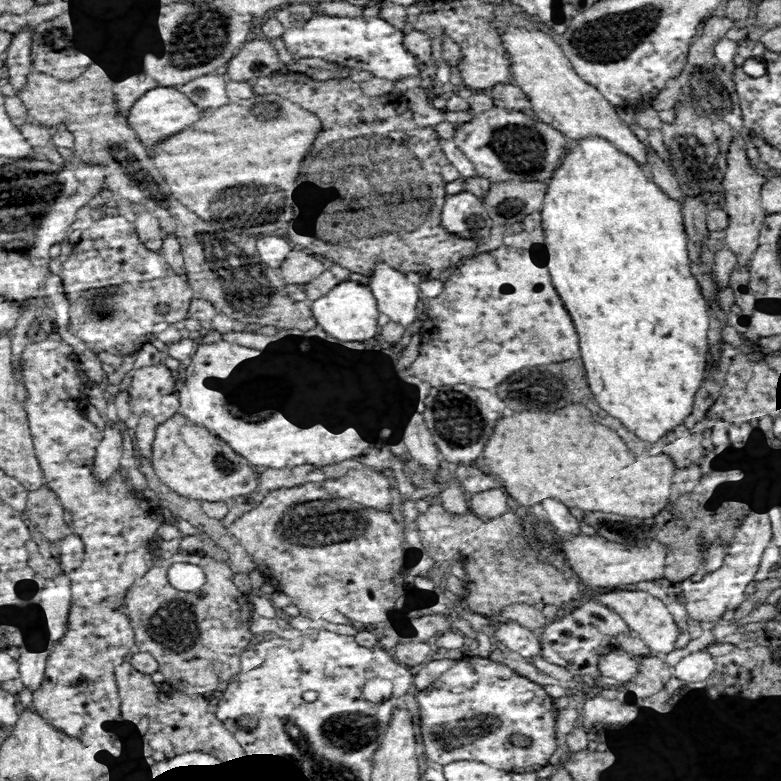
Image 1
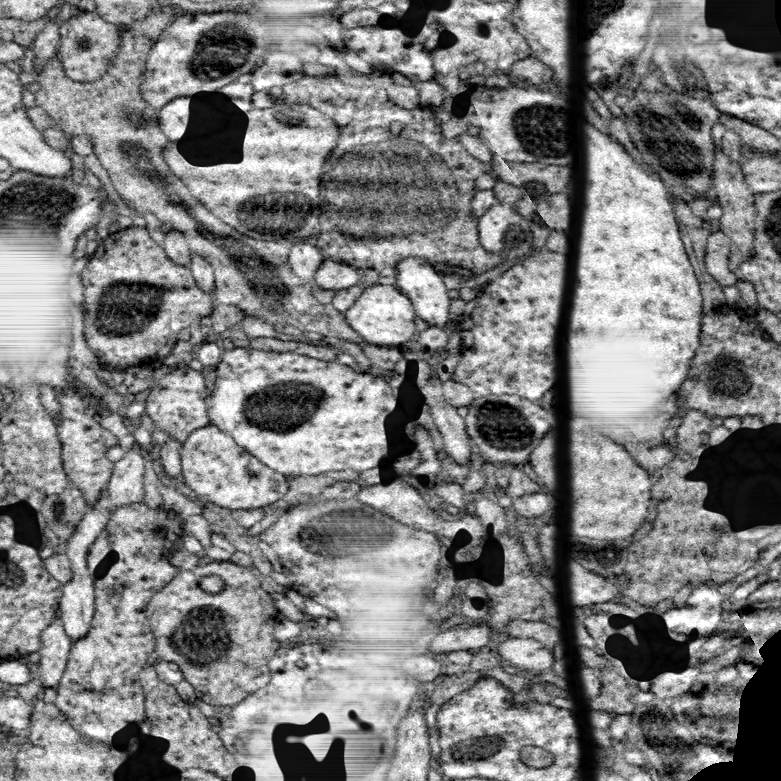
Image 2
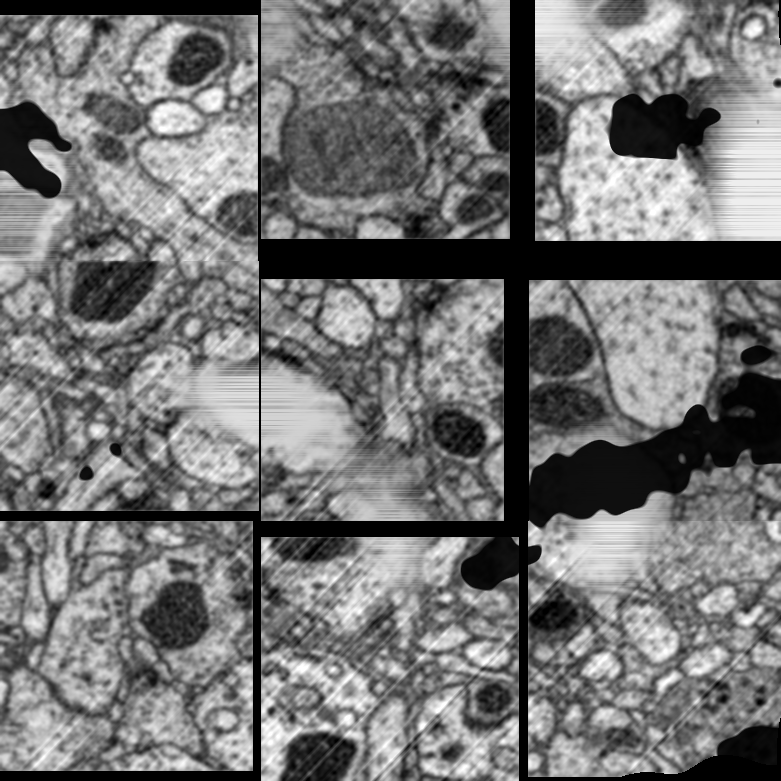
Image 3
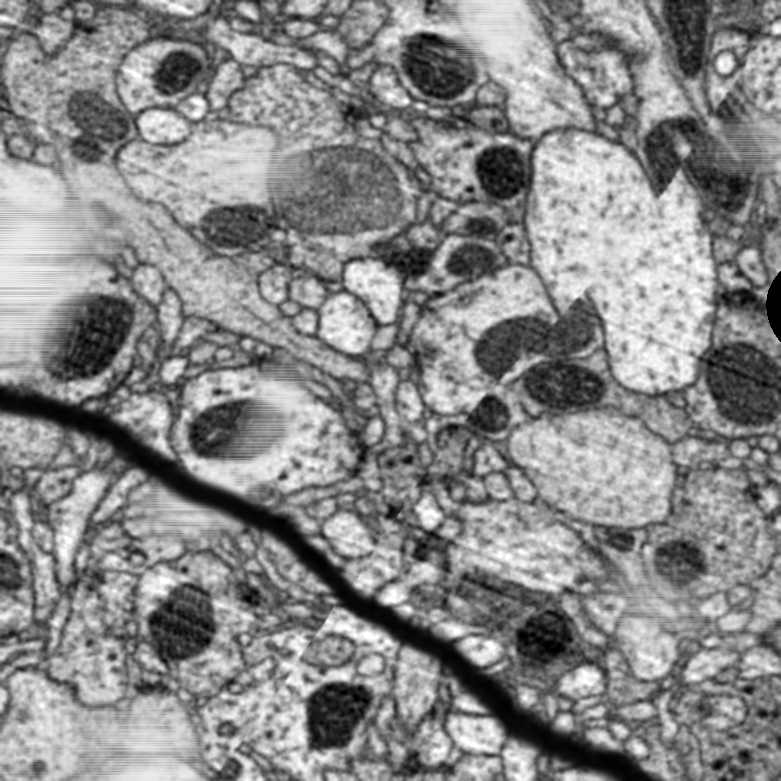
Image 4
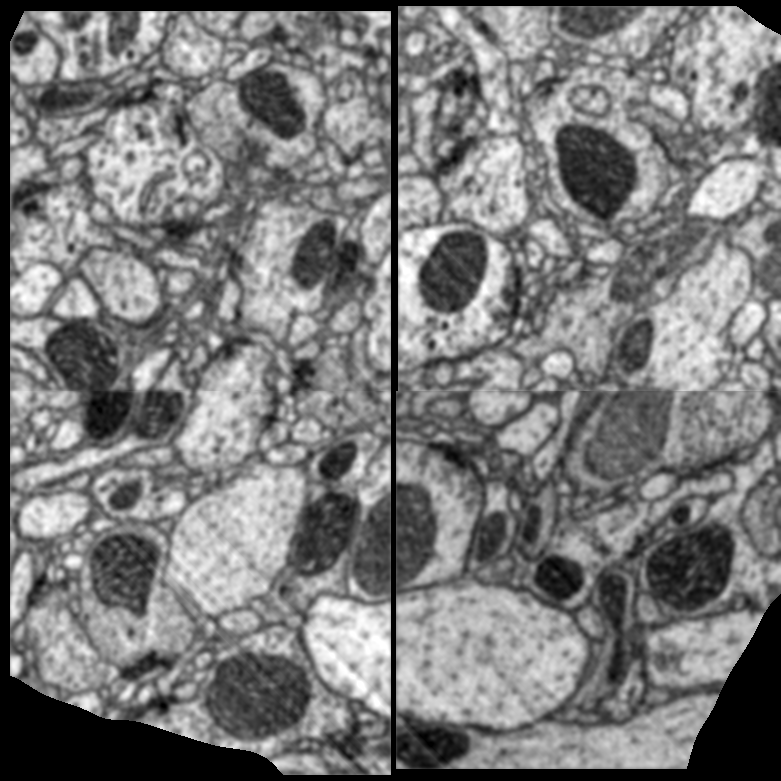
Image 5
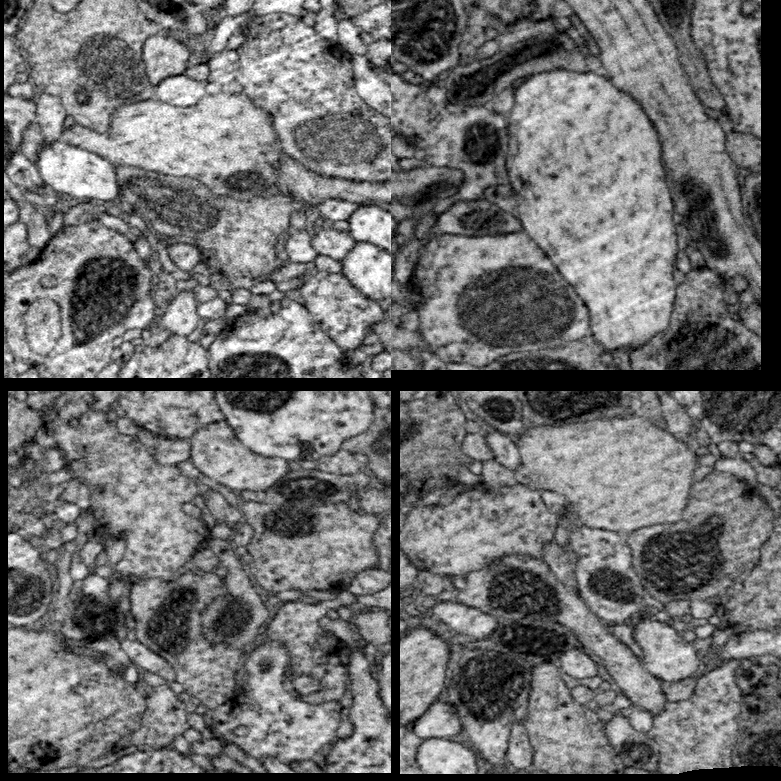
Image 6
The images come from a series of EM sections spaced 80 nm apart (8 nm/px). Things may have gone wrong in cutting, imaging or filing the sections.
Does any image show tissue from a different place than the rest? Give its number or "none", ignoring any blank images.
none

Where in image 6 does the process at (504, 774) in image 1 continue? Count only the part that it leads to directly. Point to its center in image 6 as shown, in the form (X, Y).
(441, 759)

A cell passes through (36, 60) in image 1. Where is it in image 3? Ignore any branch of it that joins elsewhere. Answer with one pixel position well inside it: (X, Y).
(72, 34)

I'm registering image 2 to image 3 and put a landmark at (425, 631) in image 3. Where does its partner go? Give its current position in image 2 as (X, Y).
(453, 629)

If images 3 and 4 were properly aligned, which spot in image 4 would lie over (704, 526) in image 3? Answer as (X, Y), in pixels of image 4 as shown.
(703, 525)

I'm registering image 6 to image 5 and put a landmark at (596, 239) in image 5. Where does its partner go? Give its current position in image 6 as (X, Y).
(168, 262)

